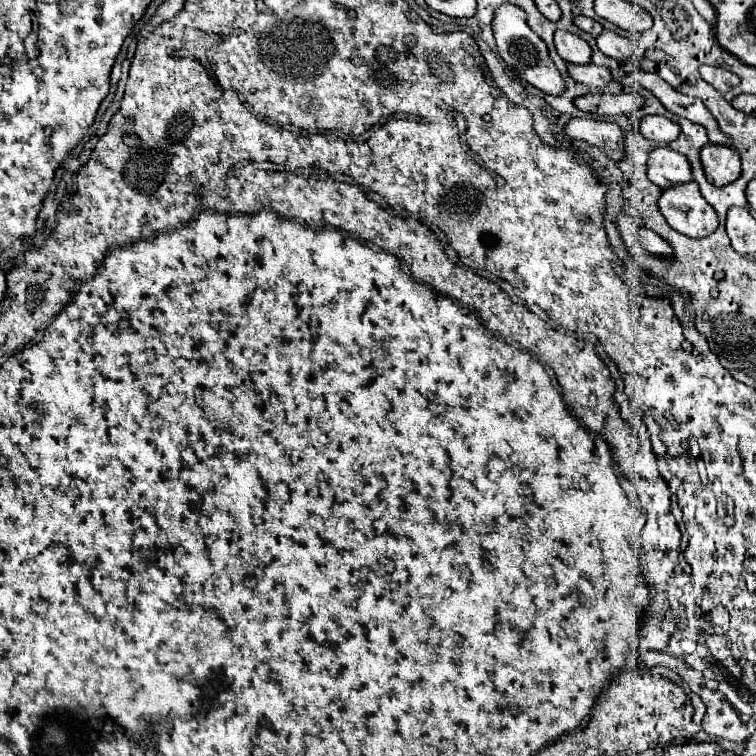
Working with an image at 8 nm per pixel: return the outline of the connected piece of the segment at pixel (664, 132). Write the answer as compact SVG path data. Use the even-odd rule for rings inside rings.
M644 117L640 121L640 133L650 139L656 141L658 145L668 145L670 141L676 141L676 137L680 135L680 125L666 119L666 117Z

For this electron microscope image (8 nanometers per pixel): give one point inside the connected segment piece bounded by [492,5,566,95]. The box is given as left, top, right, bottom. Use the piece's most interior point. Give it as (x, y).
(520, 48)

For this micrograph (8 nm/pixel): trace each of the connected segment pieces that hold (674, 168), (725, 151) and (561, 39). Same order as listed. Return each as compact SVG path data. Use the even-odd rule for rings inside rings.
M658 147L648 155L648 177L662 189L692 181L692 165L688 159L670 147Z
M706 143L702 147L700 159L702 159L702 165L704 165L706 179L716 187L724 187L724 185L734 183L742 173L740 155L732 147Z
M556 31L554 33L554 45L556 45L558 55L566 63L590 63L592 49L584 39L580 39L568 31Z

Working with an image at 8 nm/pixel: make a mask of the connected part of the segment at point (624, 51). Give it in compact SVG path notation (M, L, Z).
M604 31L602 35L596 37L596 41L598 41L598 49L612 59L628 59L634 53L634 41L616 35L612 31Z

